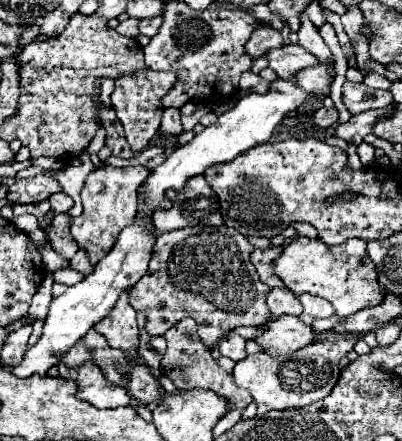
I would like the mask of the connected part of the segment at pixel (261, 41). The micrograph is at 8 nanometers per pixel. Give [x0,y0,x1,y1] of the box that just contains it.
[246,27,284,59]

